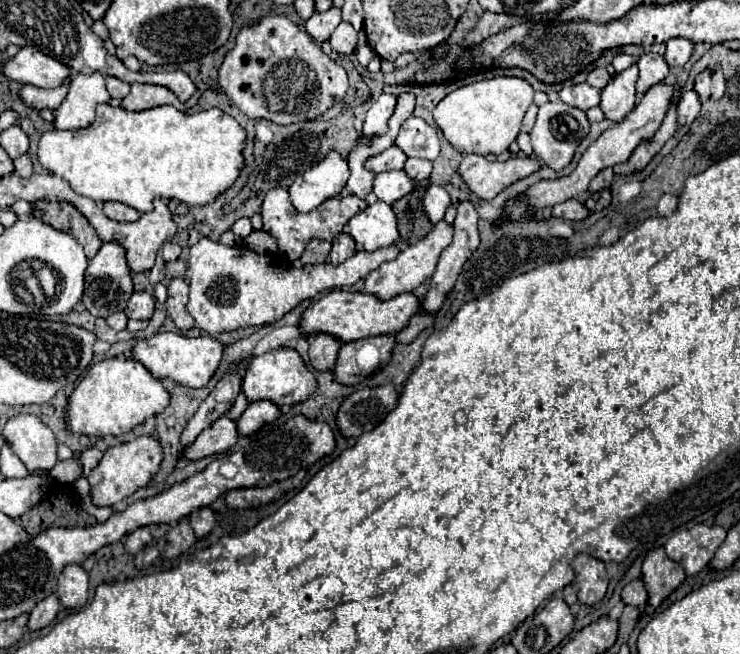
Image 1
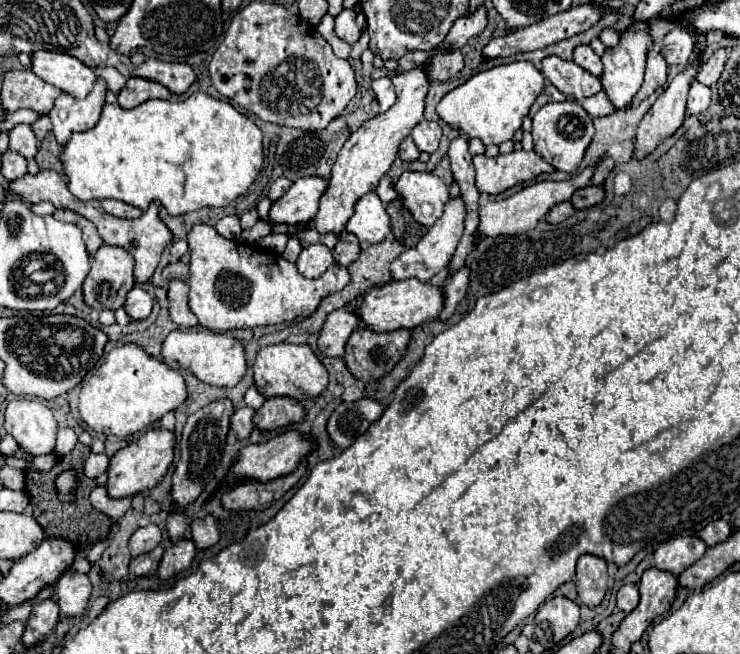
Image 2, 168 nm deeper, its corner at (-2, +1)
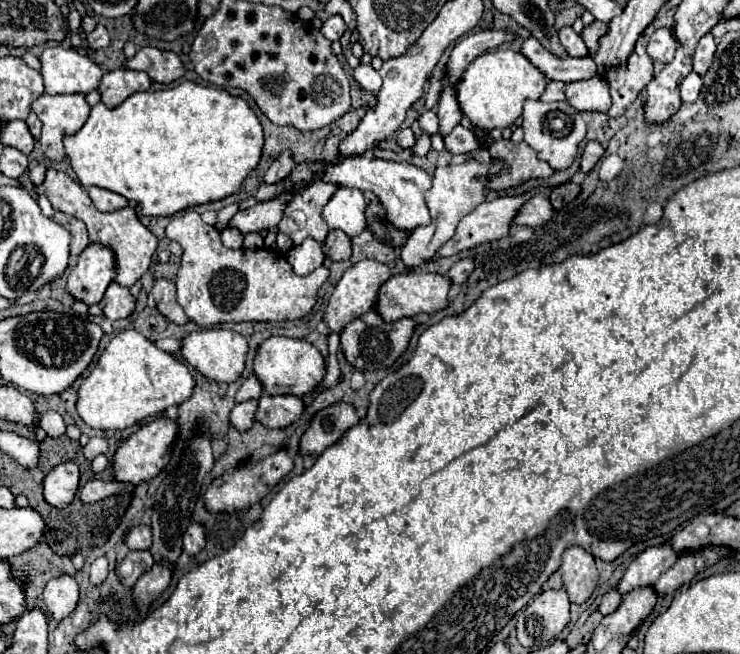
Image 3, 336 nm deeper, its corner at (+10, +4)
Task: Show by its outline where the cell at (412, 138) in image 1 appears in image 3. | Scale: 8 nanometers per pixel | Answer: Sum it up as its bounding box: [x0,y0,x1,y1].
[418,110,438,134]

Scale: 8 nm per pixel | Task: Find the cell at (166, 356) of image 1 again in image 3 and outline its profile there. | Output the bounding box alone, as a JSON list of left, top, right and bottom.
[180,328,248,384]

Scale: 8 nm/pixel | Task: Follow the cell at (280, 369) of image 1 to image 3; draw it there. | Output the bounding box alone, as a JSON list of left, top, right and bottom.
[254,336,326,396]

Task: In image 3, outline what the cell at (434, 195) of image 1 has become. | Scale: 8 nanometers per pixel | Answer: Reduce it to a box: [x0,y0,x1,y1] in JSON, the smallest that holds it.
[256,156,432,230]

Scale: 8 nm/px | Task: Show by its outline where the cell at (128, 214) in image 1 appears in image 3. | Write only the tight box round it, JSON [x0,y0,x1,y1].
[88,186,128,212]

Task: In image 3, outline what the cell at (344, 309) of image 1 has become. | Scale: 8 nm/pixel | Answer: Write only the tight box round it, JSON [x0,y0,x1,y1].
[376,270,452,322]

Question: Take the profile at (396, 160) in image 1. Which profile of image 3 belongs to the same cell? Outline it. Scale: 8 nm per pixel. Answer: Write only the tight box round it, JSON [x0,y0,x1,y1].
[396,128,416,148]

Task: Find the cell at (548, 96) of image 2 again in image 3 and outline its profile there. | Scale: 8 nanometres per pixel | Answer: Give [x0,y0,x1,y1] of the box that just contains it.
[540,80,566,102]

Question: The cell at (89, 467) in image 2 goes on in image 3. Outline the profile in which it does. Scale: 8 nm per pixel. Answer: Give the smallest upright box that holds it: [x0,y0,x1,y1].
[84,438,108,460]

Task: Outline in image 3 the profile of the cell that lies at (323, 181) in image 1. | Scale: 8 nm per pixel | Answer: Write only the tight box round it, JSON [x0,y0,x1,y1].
[228,194,292,234]

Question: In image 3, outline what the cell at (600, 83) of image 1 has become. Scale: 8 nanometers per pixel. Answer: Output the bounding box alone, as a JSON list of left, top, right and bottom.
[560,26,588,56]

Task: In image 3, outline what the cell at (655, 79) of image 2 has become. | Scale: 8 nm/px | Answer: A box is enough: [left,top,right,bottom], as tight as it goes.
[604,38,652,118]

